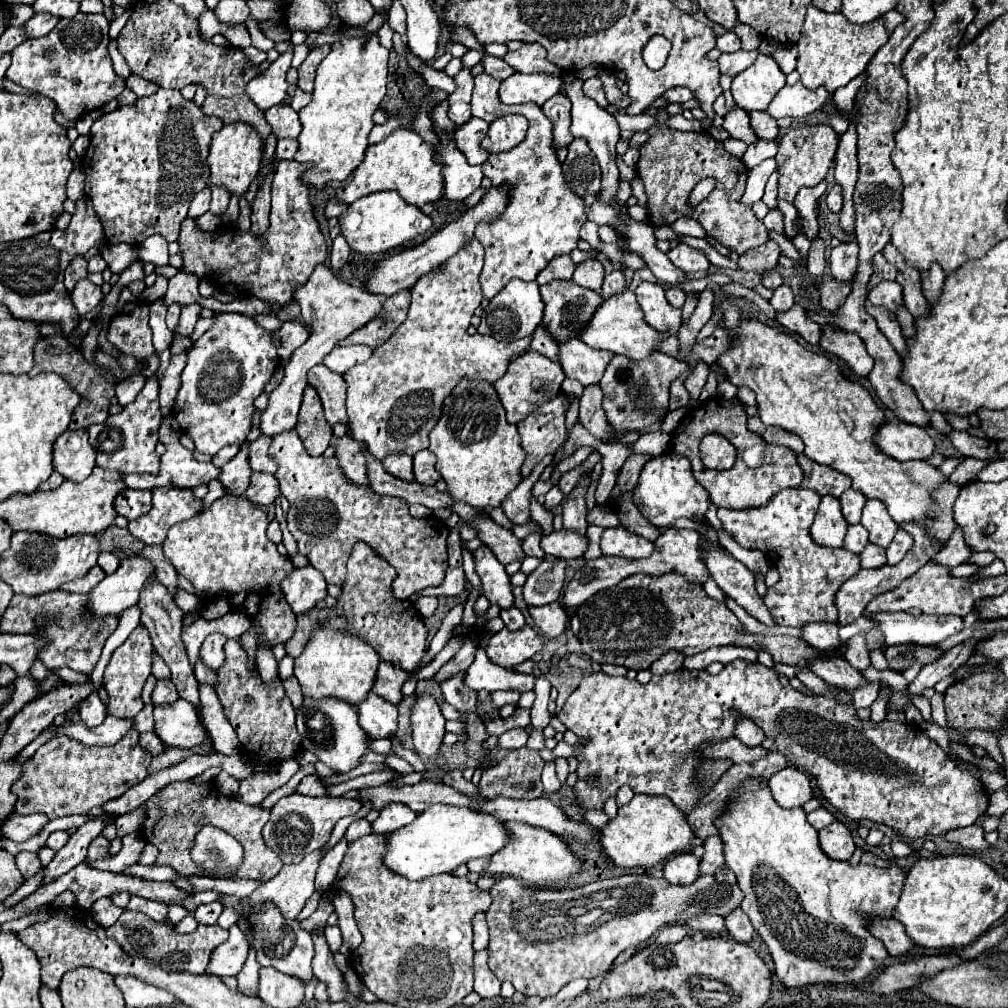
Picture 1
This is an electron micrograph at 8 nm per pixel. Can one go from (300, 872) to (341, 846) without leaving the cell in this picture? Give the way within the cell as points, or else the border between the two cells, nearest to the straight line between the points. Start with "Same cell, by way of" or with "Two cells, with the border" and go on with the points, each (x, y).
Two cells, with the border (316, 891), (315, 879), (317, 869), (319, 867), (321, 859), (326, 855), (326, 853)

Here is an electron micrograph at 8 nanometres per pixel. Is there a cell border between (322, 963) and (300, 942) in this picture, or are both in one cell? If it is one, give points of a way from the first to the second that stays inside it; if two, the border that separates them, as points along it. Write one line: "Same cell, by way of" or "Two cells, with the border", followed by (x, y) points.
Two cells, with the border (311, 933), (311, 938), (314, 946), (314, 958), (311, 962), (313, 976)

